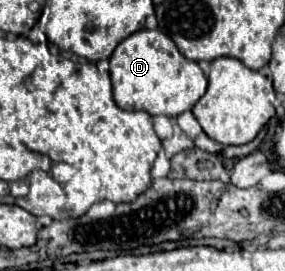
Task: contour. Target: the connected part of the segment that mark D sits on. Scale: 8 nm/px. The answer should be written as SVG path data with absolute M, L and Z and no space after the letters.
M142 28L122 40L110 56L110 78L114 100L122 110L144 110L152 116L178 116L204 96L206 76L198 62L186 60L176 44L160 30Z

